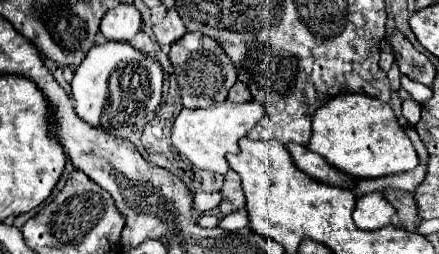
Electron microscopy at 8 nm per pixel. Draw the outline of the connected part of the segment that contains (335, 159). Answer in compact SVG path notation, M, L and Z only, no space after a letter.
M337 94L313 116L311 152L323 156L339 172L353 178L383 178L399 172L409 172L419 164L417 152L397 122L389 104L367 94Z

